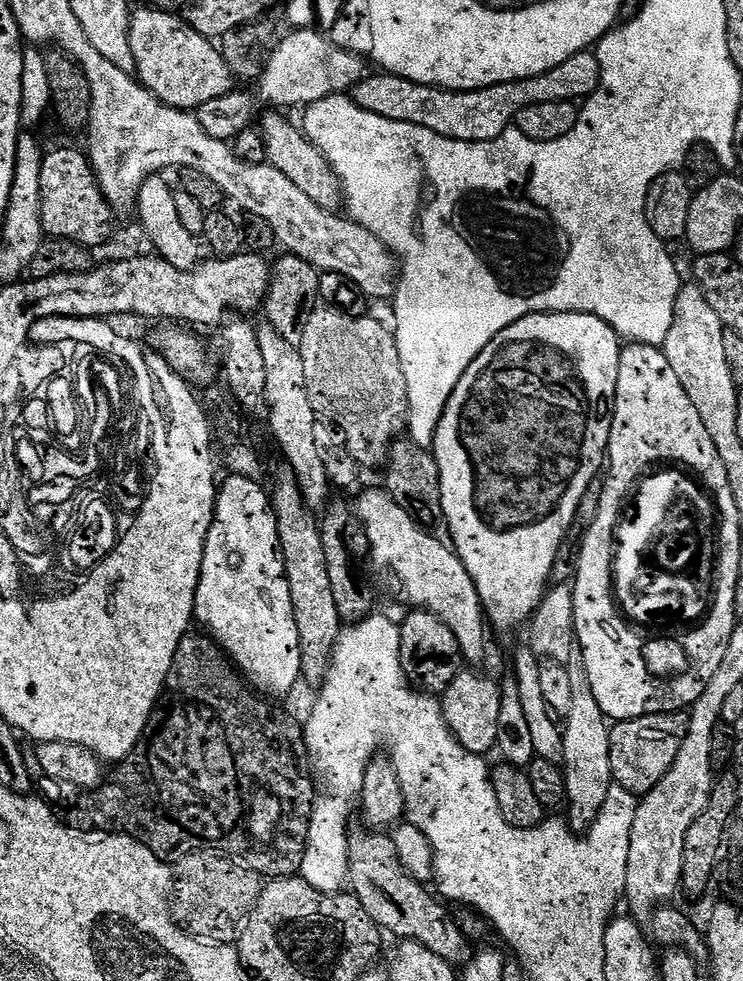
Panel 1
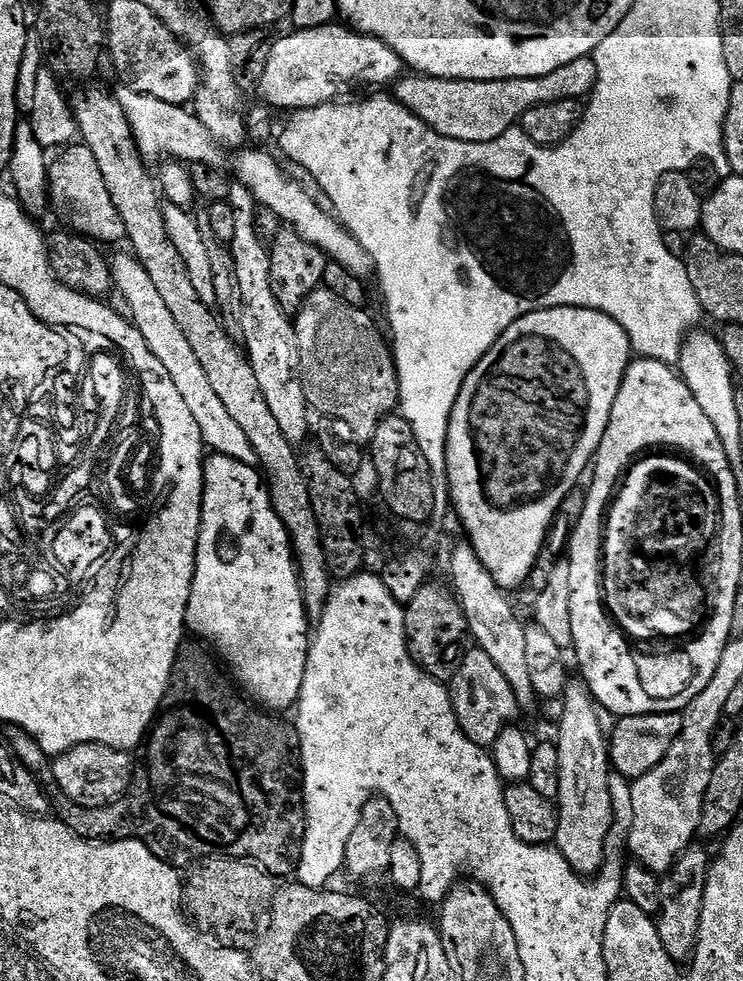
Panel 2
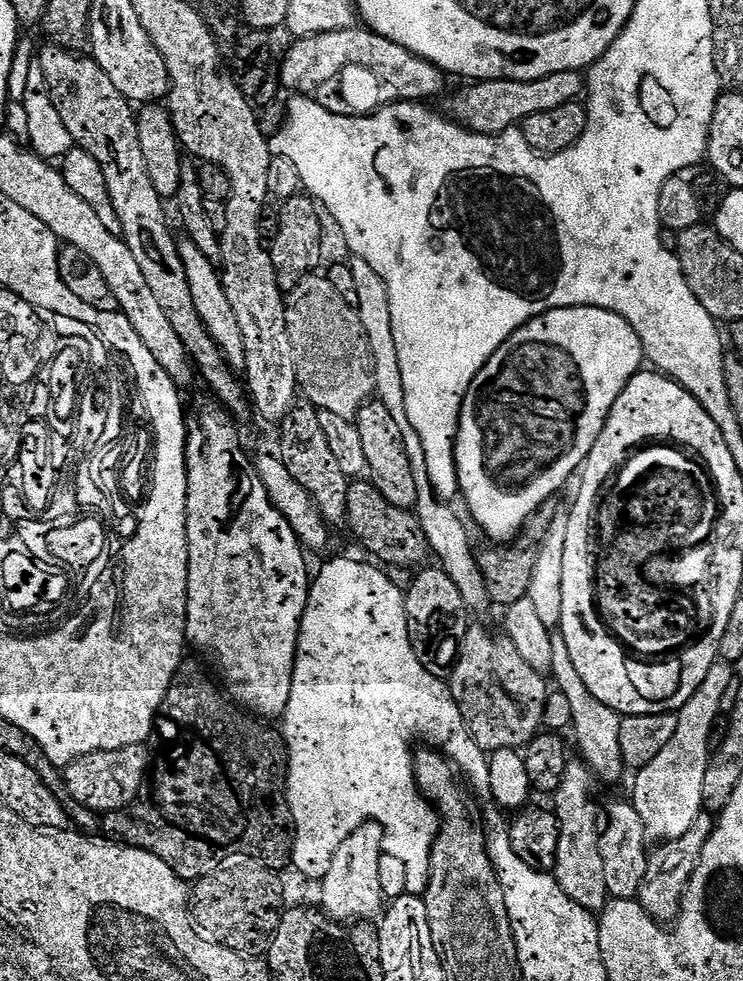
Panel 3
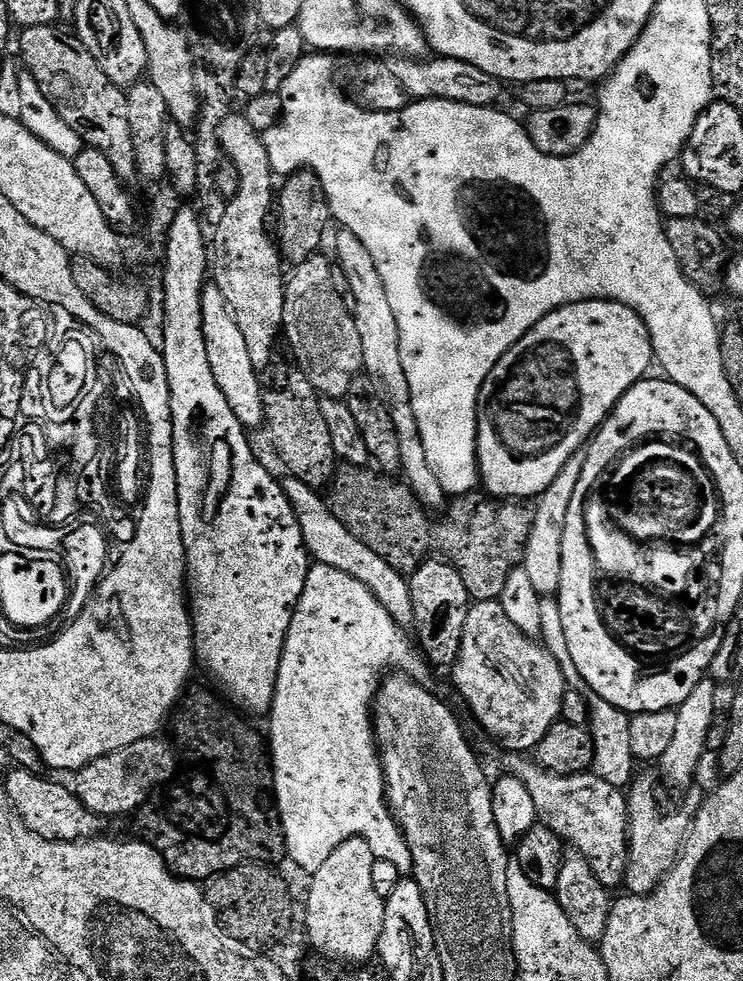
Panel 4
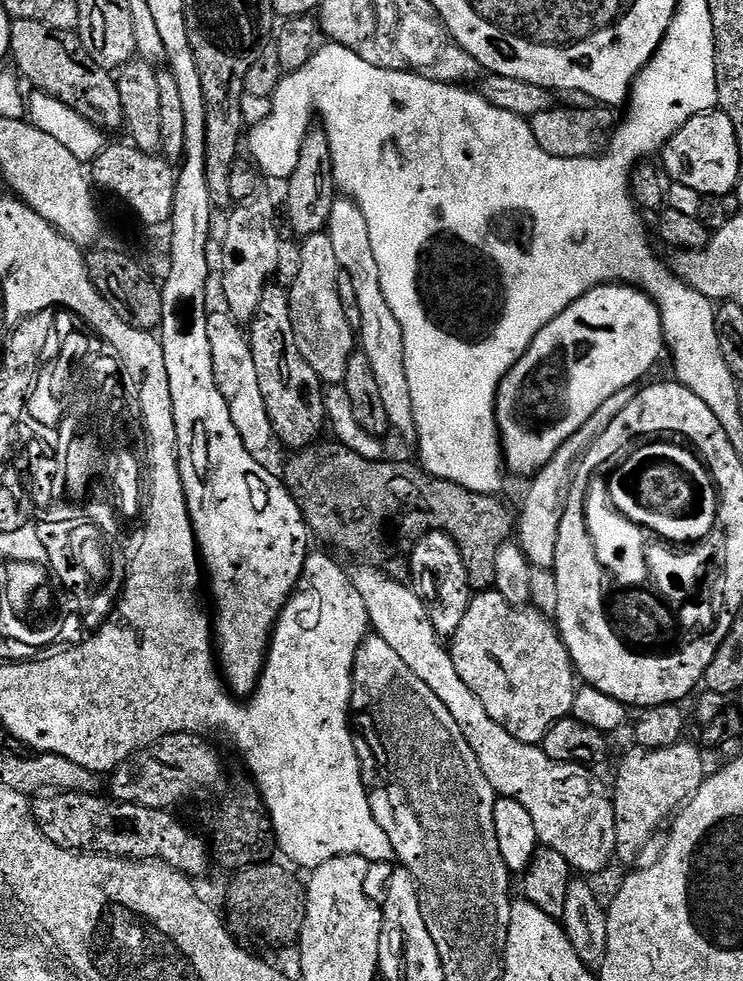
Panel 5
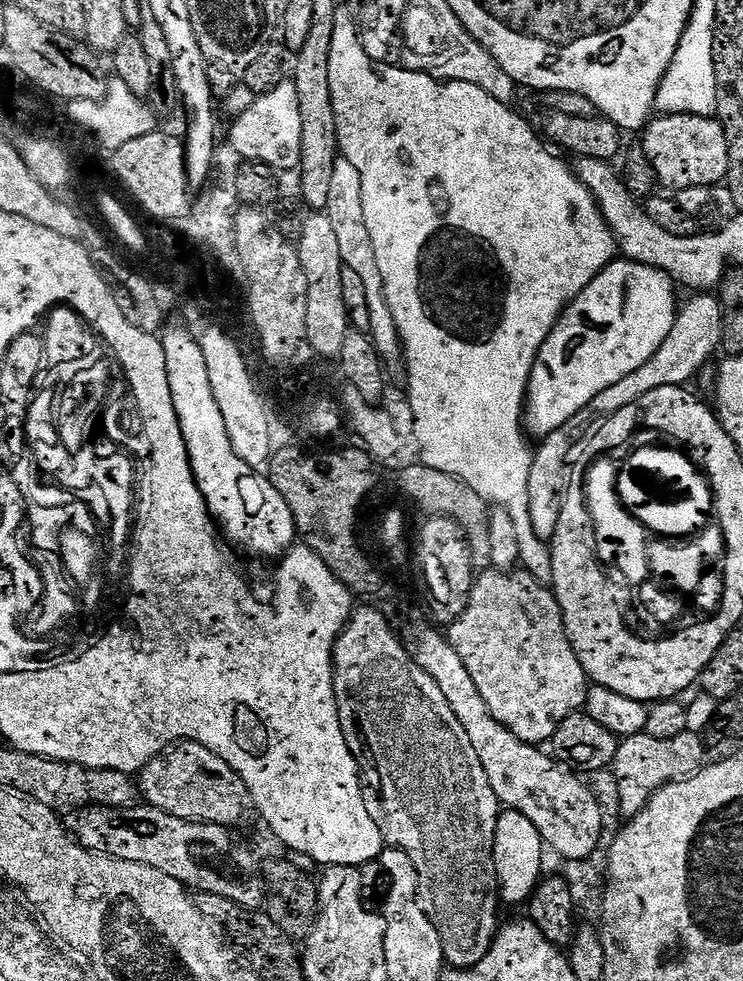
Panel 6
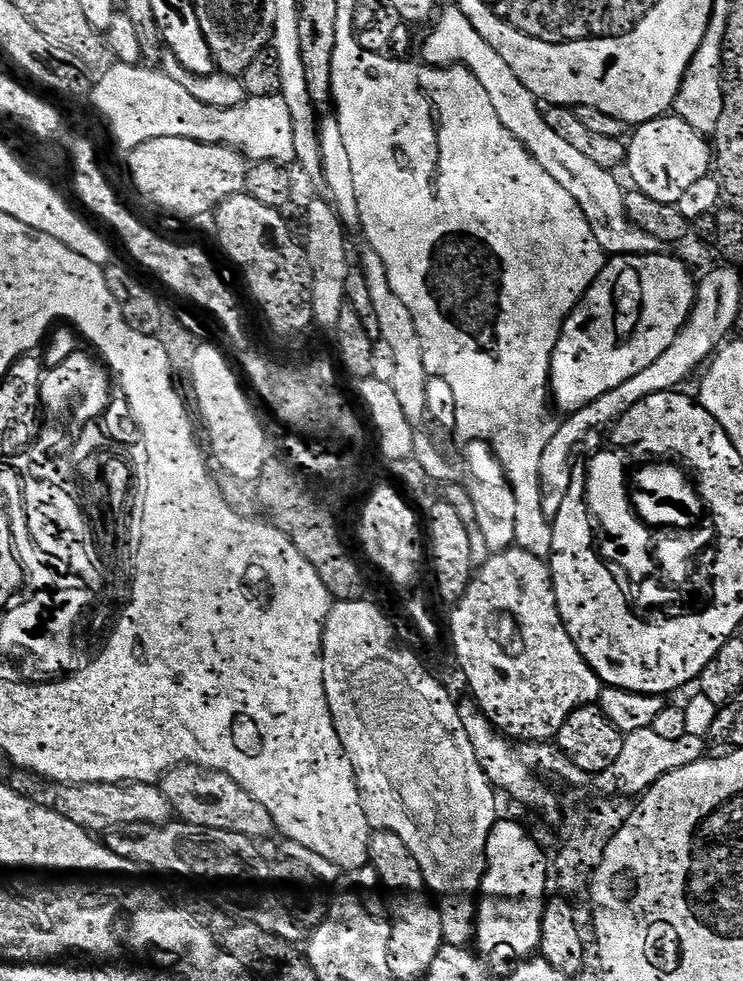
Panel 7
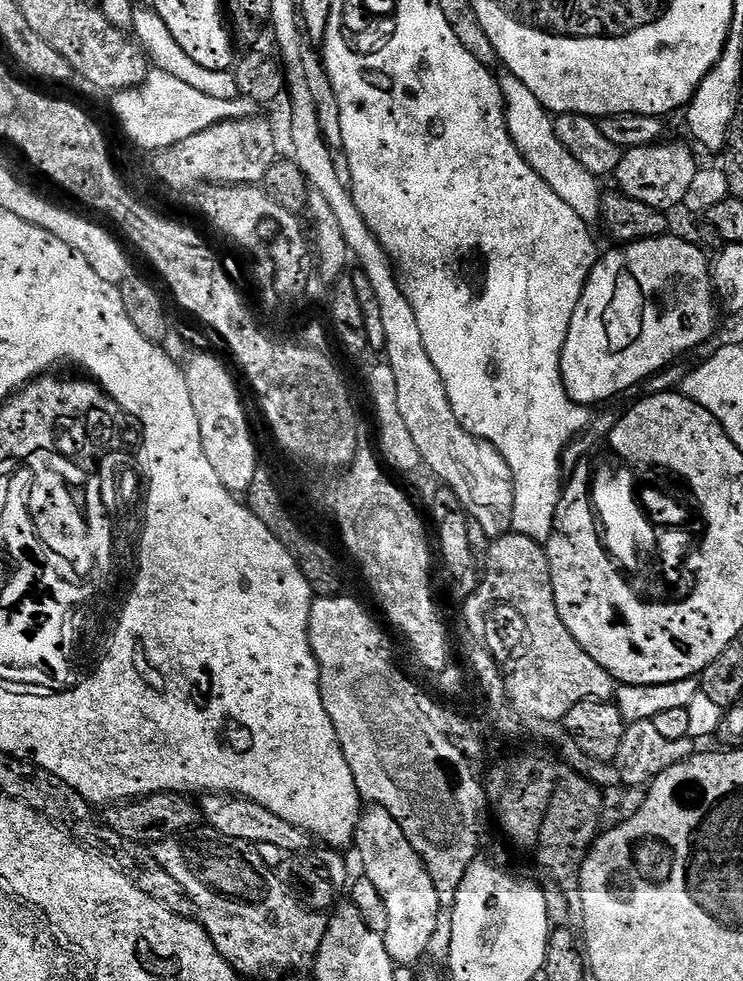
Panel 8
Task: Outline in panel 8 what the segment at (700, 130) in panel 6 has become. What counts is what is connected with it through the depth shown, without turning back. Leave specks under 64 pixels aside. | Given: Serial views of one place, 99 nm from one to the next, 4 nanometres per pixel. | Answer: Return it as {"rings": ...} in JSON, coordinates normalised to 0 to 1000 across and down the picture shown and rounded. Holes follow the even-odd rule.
{"rings":[[[921,147],[864,148],[861,151],[844,152],[836,158],[834,167],[826,176],[833,195],[838,199],[853,202],[859,206],[869,206],[869,210],[880,210],[890,214],[900,214],[919,205],[923,194],[929,194],[929,186],[934,182],[939,170],[937,159]]]}

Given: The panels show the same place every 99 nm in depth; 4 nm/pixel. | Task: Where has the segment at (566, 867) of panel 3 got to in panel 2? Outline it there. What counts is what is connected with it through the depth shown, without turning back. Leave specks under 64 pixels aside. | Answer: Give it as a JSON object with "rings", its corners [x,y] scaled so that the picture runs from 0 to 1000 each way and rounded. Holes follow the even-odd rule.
{"rings":[[[766,692],[754,712],[758,716],[756,732],[748,739],[751,752],[752,799],[748,814],[751,832],[746,862],[764,878],[774,889],[799,893],[812,884],[814,858],[824,844],[824,782],[818,768],[820,755],[805,736],[805,724],[790,698],[779,692]]]}

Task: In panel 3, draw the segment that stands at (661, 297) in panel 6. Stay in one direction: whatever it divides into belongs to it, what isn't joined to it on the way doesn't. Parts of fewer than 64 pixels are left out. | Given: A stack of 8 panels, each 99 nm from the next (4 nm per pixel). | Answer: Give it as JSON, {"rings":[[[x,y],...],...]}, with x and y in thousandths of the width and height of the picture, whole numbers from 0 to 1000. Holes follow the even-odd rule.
{"rings":[[[747,314],[704,330],[659,364],[654,369],[654,373],[649,373],[649,377],[641,382],[638,389],[633,393],[633,398],[627,402],[624,413],[619,419],[619,437],[614,443],[612,471],[619,487],[618,505],[620,507],[624,506],[626,512],[630,513],[631,524],[641,529],[642,536],[662,549],[658,551],[693,551],[694,547],[705,539],[705,533],[734,512],[744,509],[750,505],[748,501],[752,497],[755,501],[763,494],[767,483],[777,481],[786,470],[791,468],[791,464],[799,455],[799,451],[805,446],[805,442],[810,442],[810,434],[816,430],[816,426],[821,422],[826,410],[832,410],[832,402],[837,402],[837,398],[848,389],[848,385],[863,378],[868,367],[869,364],[864,349],[859,345],[859,340],[853,338],[853,332],[848,332],[848,328],[843,328],[843,324],[837,324],[821,316],[810,316],[809,314]]]}

